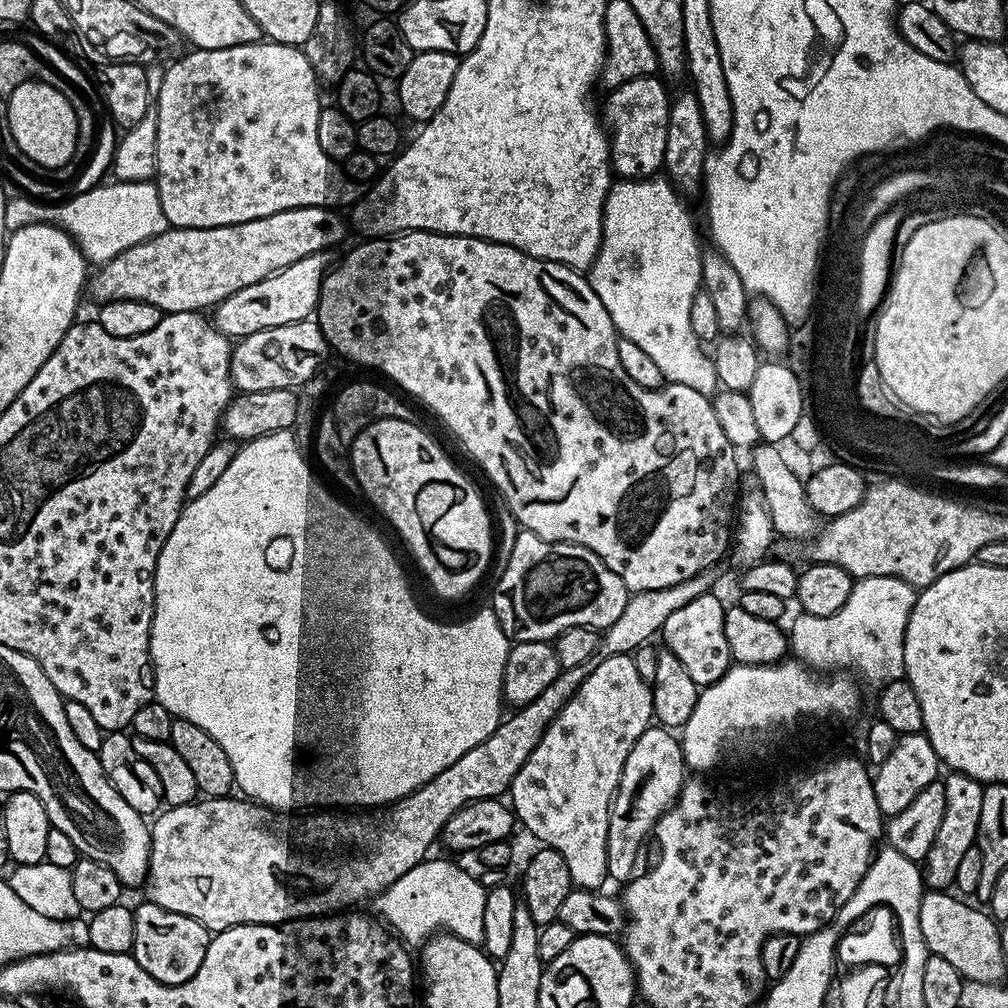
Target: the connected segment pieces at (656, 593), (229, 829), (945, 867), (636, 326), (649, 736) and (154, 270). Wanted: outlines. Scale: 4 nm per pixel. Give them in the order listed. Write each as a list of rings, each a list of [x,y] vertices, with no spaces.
[[[711,571],[700,572],[694,578],[686,578],[686,582],[678,582],[678,586],[668,586],[662,590],[642,590],[633,592],[626,602],[626,610],[622,610],[618,622],[614,622],[608,628],[603,629],[600,645],[596,648],[596,656],[626,656],[636,651],[642,645],[649,643],[652,635],[659,633],[664,627],[666,618],[674,614],[674,610],[682,610],[694,598],[706,594],[713,587]]]
[[[590,659],[580,666],[574,666],[566,669],[561,669],[561,672],[550,685],[546,686],[542,693],[538,694],[538,698],[529,704],[519,705],[515,709],[516,712],[512,717],[501,719],[500,725],[494,730],[494,734],[490,734],[490,738],[486,738],[486,742],[482,742],[478,746],[474,746],[474,750],[466,750],[466,754],[462,754],[462,758],[458,758],[458,762],[454,762],[454,766],[446,766],[446,770],[442,770],[442,774],[438,774],[430,782],[426,782],[426,786],[422,786],[418,791],[412,792],[405,800],[398,800],[395,804],[387,809],[388,812],[381,818],[377,824],[363,824],[360,820],[340,820],[336,824],[336,820],[332,816],[316,816],[313,820],[308,820],[304,824],[304,836],[308,840],[313,840],[314,843],[320,844],[324,840],[324,836],[328,836],[335,830],[346,843],[356,843],[360,847],[360,856],[352,856],[345,862],[341,868],[333,870],[329,876],[324,876],[324,864],[320,860],[315,860],[312,856],[307,856],[306,853],[300,852],[300,848],[296,844],[292,844],[292,832],[283,824],[280,819],[274,815],[273,809],[264,807],[263,804],[257,804],[247,798],[239,798],[240,800],[232,800],[233,798],[197,798],[190,804],[182,806],[174,806],[173,808],[165,807],[151,821],[152,829],[152,845],[150,846],[150,858],[148,859],[148,878],[146,881],[146,889],[148,888],[147,899],[151,903],[162,906],[162,910],[174,910],[174,914],[186,914],[190,918],[194,918],[198,922],[202,922],[202,926],[208,928],[209,933],[215,934],[226,930],[230,926],[238,926],[239,924],[285,924],[291,920],[304,920],[307,916],[327,916],[329,914],[339,913],[341,910],[347,909],[349,906],[356,906],[359,900],[371,901],[373,898],[380,895],[389,888],[394,882],[398,882],[398,878],[415,873],[416,868],[424,860],[424,855],[428,852],[428,847],[432,843],[437,843],[438,837],[443,833],[446,822],[450,822],[450,818],[456,813],[459,808],[464,805],[474,802],[475,800],[495,800],[503,797],[505,793],[512,787],[512,780],[518,774],[518,770],[522,770],[522,766],[526,762],[526,758],[530,758],[530,754],[534,754],[534,746],[538,746],[547,730],[550,722],[564,709],[566,702],[577,692],[578,686],[593,673],[596,668],[597,661]]]
[[[949,771],[947,775],[942,780],[946,790],[946,811],[942,813],[942,823],[938,826],[934,846],[930,846],[926,858],[922,861],[924,883],[932,890],[948,890],[955,885],[960,861],[966,855],[966,850],[975,845],[978,818],[982,814],[982,794],[985,785],[970,778],[965,772]]]
[[[660,174],[646,180],[617,179],[604,203],[600,249],[586,275],[594,294],[602,298],[602,306],[606,306],[610,322],[617,324],[619,331],[633,340],[652,361],[658,362],[669,381],[683,382],[690,386],[690,390],[698,390],[698,394],[711,397],[718,388],[712,358],[707,351],[700,349],[703,348],[702,341],[696,337],[694,330],[690,330],[690,305],[694,294],[702,288],[702,247],[696,241],[696,224],[687,206],[679,199],[683,200]]]
[[[649,726],[642,738],[634,742],[634,750],[630,750],[626,766],[622,766],[622,778],[610,806],[610,826],[606,838],[606,866],[613,881],[627,882],[632,879],[637,871],[636,859],[640,856],[644,839],[653,835],[660,815],[680,796],[686,779],[684,746],[672,736],[675,735],[663,726]]]
[[[318,206],[282,210],[270,218],[213,228],[168,229],[130,250],[122,250],[118,258],[99,265],[86,285],[96,302],[105,300],[141,300],[158,306],[162,314],[198,312],[215,309],[230,294],[238,294],[245,286],[254,286],[262,278],[270,278],[286,266],[294,266],[298,258],[328,252],[344,236],[346,220],[339,211]]]

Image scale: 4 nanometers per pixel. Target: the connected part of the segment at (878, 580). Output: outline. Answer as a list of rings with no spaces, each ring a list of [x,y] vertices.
[[[861,576],[853,583],[850,598],[846,598],[842,610],[829,616],[797,615],[790,627],[791,655],[801,664],[824,674],[837,670],[857,672],[876,690],[891,680],[905,679],[906,622],[910,622],[910,610],[914,610],[917,595],[917,589],[902,582],[902,578]]]

